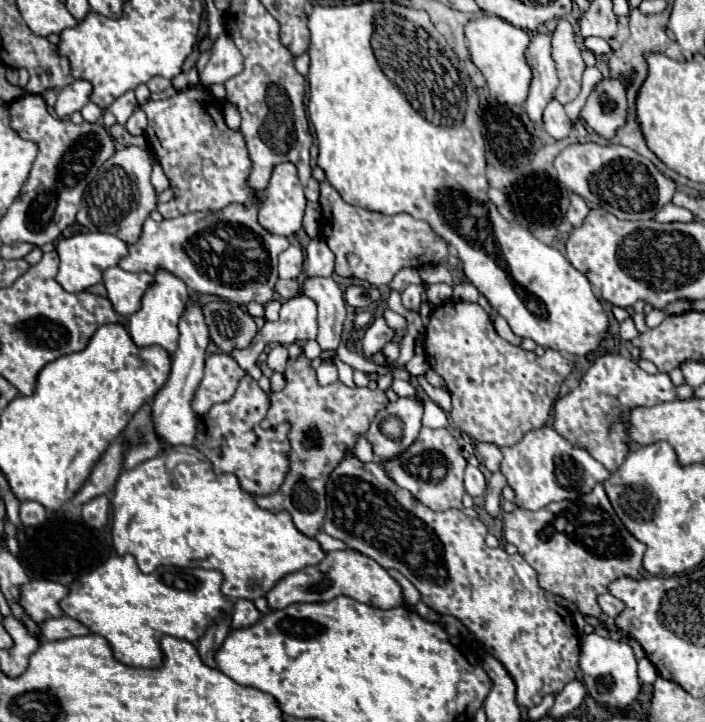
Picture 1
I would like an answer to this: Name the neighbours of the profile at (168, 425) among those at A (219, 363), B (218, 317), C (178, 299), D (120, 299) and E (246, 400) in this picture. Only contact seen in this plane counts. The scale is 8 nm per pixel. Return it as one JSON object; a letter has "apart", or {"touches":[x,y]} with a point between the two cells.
{"A":{"touches":[196,389]},"B":{"touches":[206,323]},"C":{"touches":[177,326]},"D":"apart","E":{"touches":[196,430]}}

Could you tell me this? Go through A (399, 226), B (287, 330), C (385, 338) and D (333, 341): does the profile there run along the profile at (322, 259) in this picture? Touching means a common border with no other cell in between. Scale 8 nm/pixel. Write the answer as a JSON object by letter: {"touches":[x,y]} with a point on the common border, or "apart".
{"A":{"touches":[332,253]},"B":"apart","C":"apart","D":{"touches":[317,276]}}

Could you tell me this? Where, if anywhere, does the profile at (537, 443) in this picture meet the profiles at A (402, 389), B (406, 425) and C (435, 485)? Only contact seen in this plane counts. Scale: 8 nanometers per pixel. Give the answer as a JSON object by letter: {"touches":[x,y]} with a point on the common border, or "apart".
{"A":"apart","B":"apart","C":"apart"}

